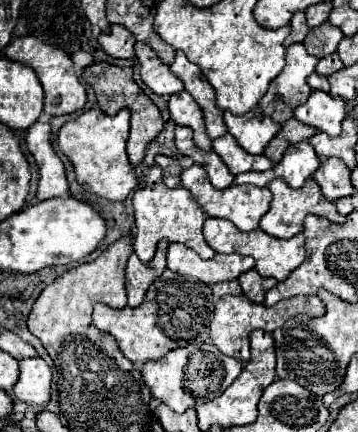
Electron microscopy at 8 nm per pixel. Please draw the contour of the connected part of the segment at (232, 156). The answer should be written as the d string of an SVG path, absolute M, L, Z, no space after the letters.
M230 133L214 139L212 145L214 145L214 151L228 165L232 175L238 175L244 171L266 171L266 169L274 167L274 163L270 159L266 159L264 155L250 155L248 151L244 151Z

